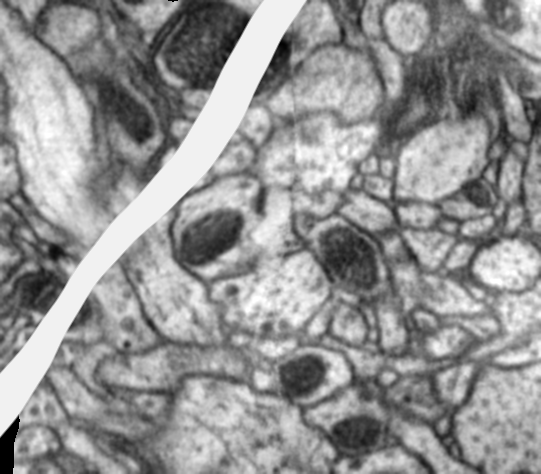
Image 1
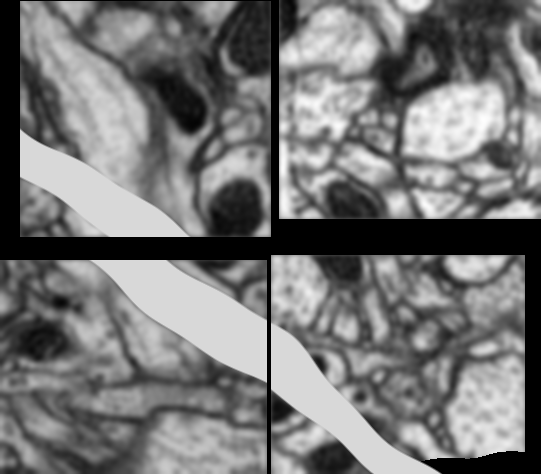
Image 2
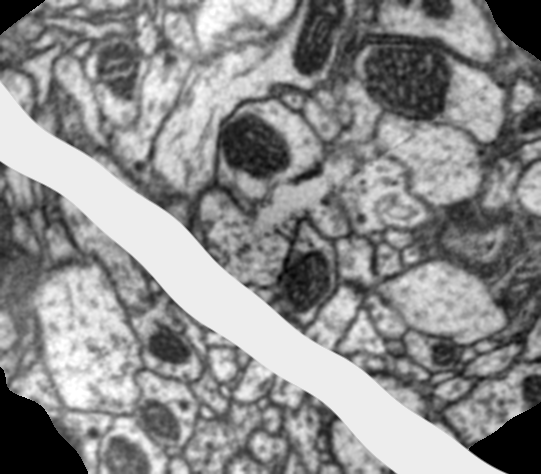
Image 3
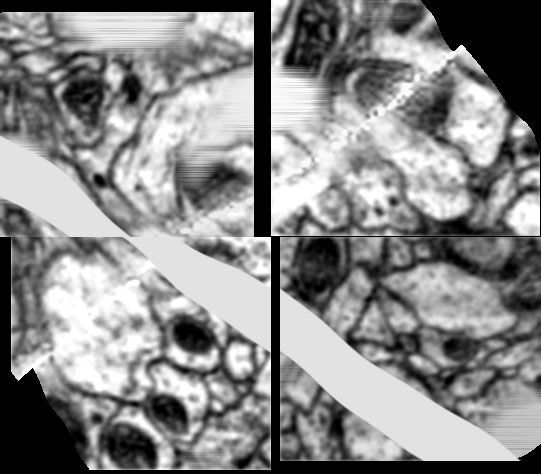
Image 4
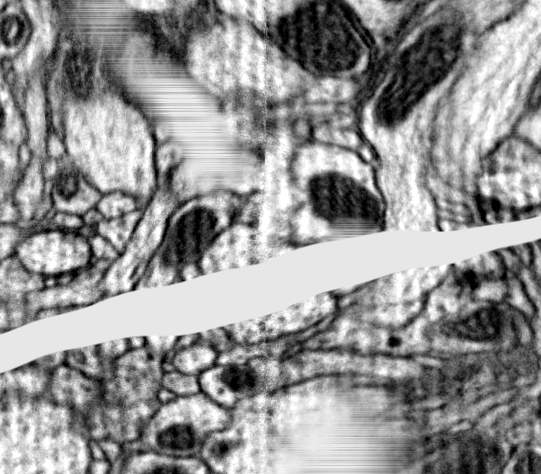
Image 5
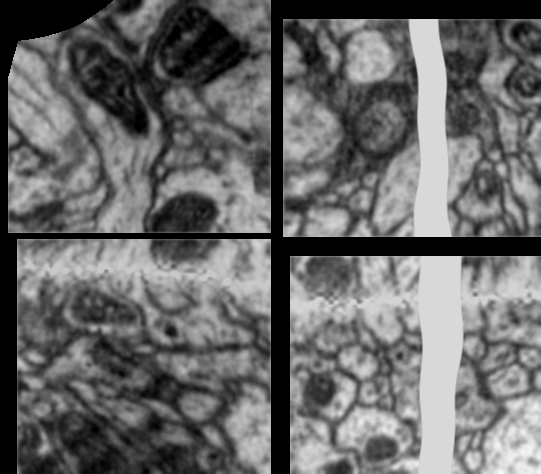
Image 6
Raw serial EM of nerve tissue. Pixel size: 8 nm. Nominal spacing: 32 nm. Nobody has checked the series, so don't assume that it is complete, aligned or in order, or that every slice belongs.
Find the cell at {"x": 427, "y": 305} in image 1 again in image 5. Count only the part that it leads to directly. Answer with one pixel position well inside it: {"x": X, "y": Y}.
{"x": 81, "y": 291}

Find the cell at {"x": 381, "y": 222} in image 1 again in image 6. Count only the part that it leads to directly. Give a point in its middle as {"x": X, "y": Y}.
{"x": 327, "y": 224}

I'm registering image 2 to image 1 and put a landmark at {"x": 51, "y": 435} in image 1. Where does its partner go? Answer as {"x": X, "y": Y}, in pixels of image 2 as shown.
{"x": 8, "y": 452}

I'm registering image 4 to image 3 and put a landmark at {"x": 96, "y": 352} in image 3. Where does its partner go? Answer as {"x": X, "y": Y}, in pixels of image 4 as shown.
{"x": 109, "y": 332}

